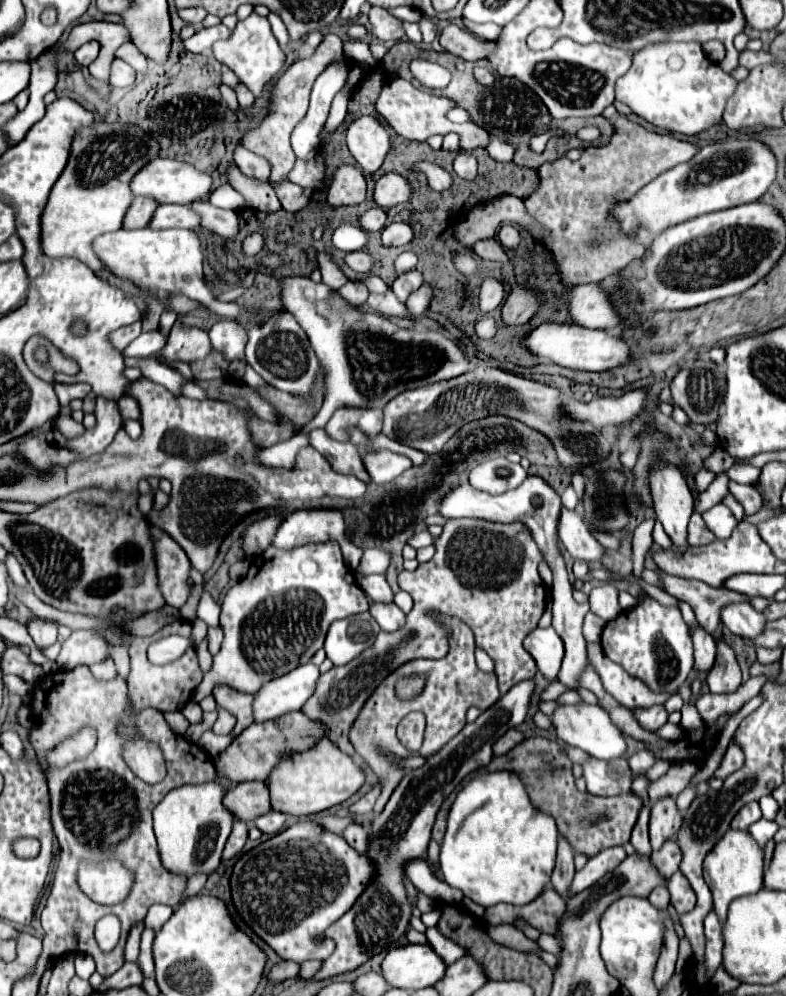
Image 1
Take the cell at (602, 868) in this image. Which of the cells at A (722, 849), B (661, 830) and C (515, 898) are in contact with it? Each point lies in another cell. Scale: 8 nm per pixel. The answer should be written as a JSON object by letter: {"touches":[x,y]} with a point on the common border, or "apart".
{"A":"apart","B":"apart","C":"apart"}

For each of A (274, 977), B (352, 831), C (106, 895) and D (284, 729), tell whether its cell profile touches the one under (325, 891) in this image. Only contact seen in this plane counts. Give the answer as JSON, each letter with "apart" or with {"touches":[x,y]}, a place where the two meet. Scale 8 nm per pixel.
{"A":{"touches":[291,960]},"B":{"touches":[350,845]},"C":"apart","D":"apart"}

